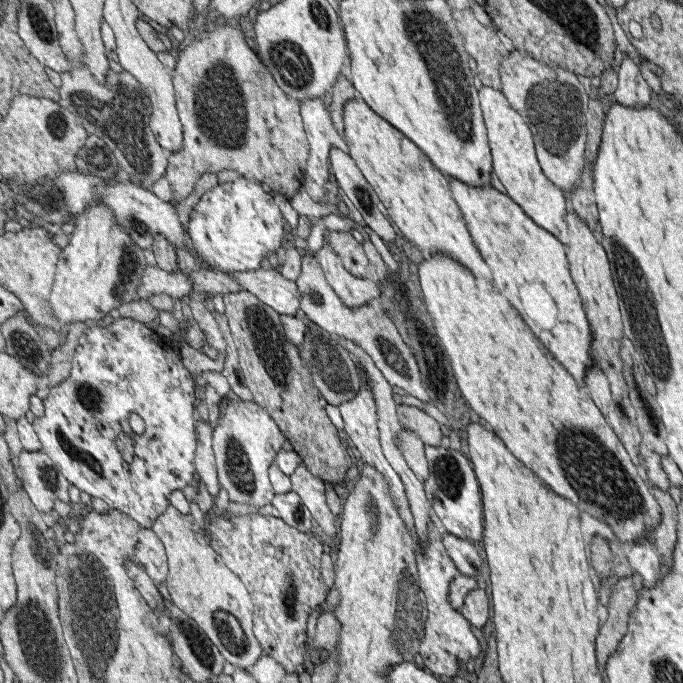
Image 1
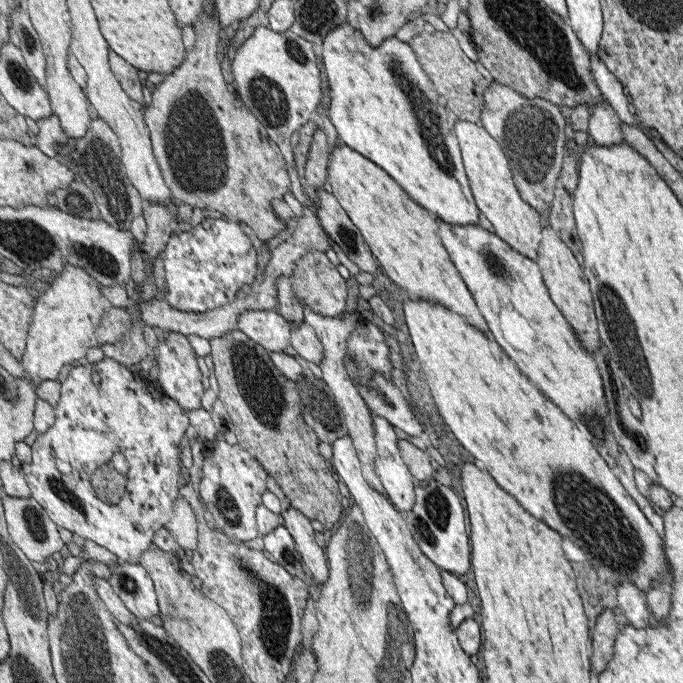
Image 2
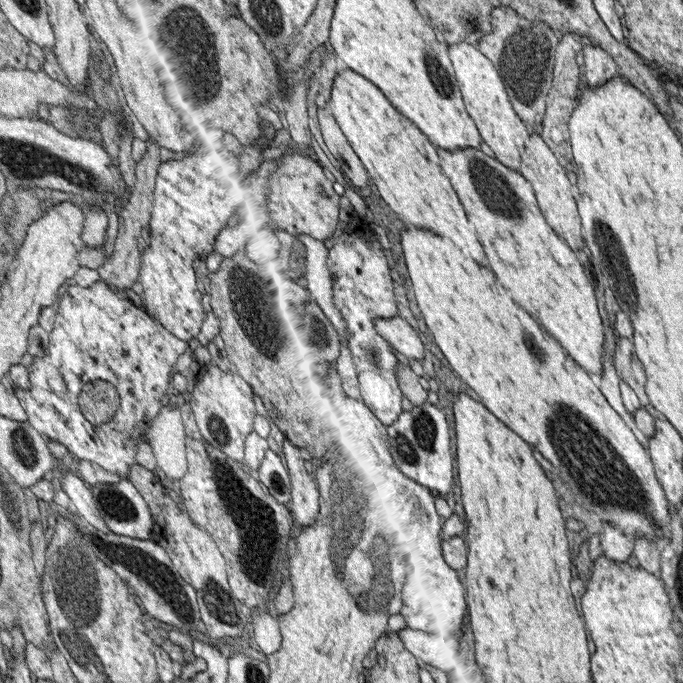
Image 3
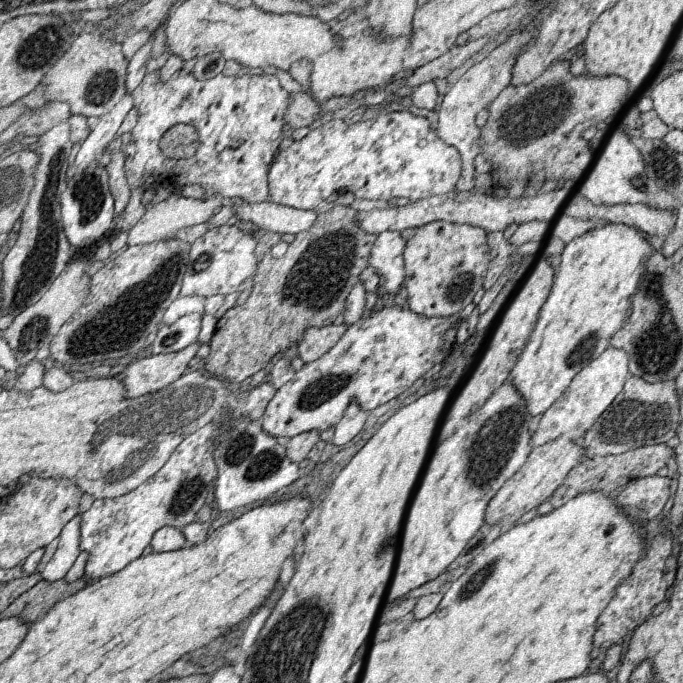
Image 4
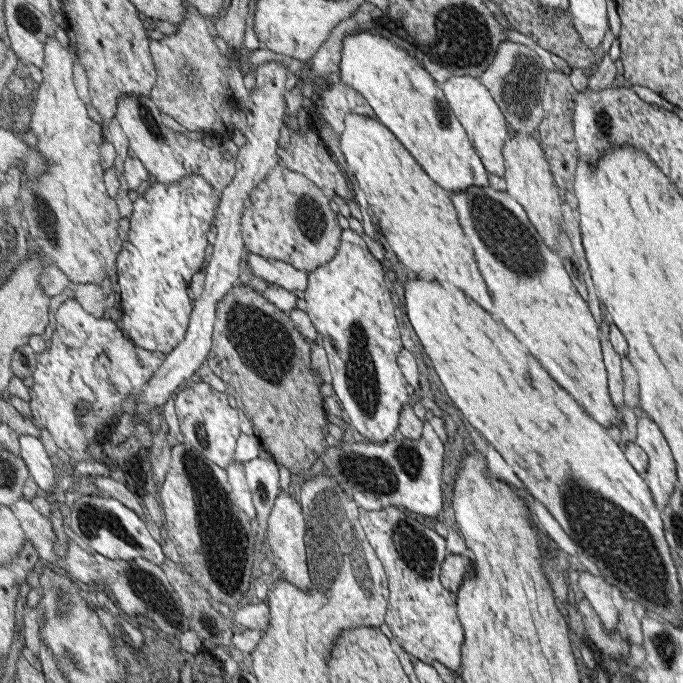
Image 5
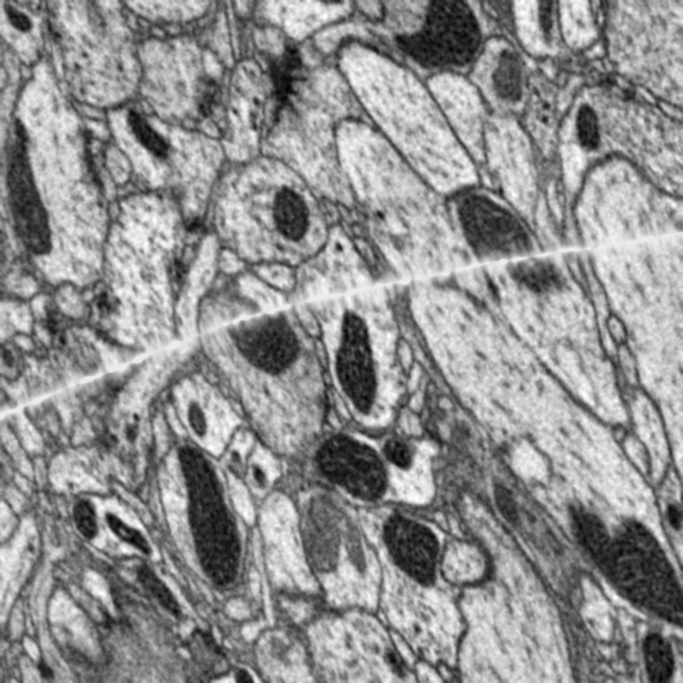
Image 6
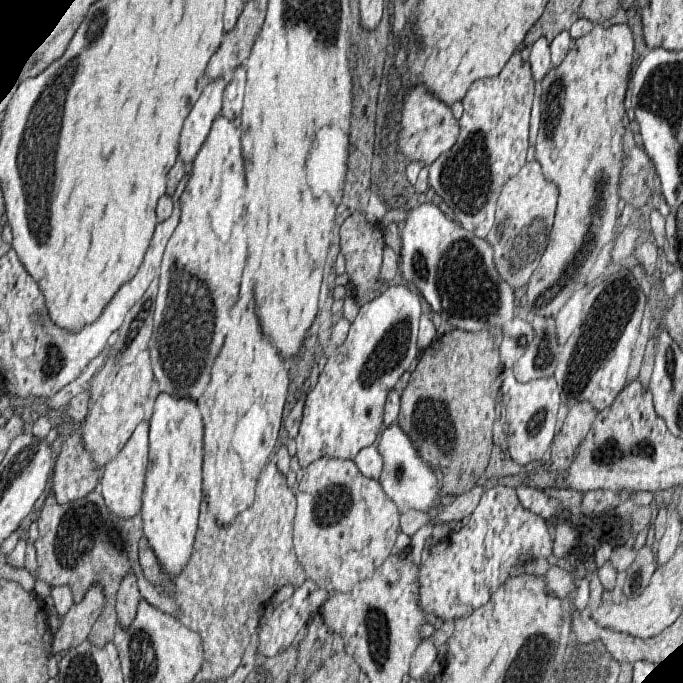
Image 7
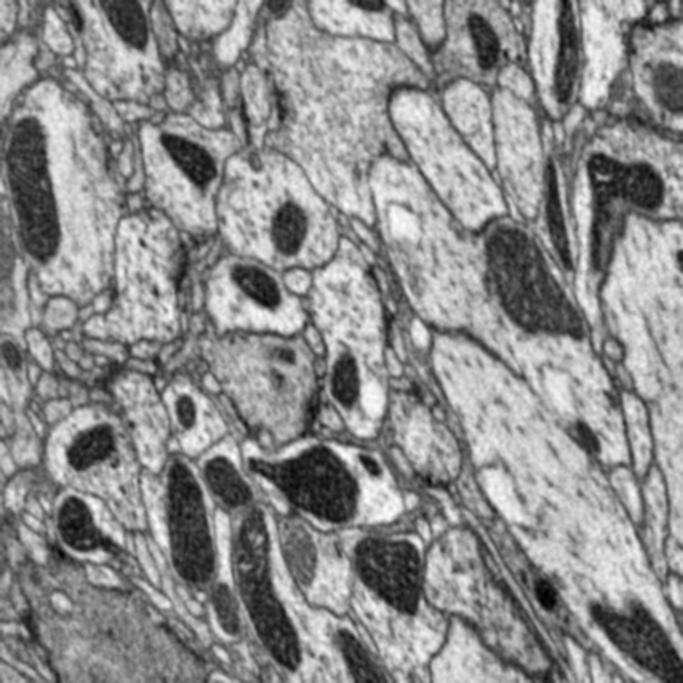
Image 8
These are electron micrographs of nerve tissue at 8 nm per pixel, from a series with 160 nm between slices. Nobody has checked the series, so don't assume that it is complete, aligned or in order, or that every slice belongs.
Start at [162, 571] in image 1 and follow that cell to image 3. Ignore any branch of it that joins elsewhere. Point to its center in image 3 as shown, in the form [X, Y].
[128, 514]

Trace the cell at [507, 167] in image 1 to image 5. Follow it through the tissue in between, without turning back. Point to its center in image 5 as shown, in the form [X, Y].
[484, 122]

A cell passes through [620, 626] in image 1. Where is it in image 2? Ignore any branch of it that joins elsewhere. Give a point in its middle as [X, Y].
[607, 627]

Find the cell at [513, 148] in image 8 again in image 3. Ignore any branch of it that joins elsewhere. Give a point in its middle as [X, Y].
[538, 166]

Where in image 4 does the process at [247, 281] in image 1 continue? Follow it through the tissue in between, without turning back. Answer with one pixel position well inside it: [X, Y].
[386, 259]

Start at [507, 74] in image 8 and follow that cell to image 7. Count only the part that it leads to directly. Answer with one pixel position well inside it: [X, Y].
[73, 476]

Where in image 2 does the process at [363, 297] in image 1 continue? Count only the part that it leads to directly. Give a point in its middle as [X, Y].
[335, 332]

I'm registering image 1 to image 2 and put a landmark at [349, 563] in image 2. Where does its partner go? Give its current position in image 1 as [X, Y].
[351, 523]

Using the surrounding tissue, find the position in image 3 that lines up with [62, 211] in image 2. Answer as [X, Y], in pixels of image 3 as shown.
[68, 136]

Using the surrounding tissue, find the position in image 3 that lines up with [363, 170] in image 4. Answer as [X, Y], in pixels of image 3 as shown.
[179, 237]

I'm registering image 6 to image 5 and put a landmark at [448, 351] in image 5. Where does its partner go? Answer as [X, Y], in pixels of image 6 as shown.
[454, 349]

